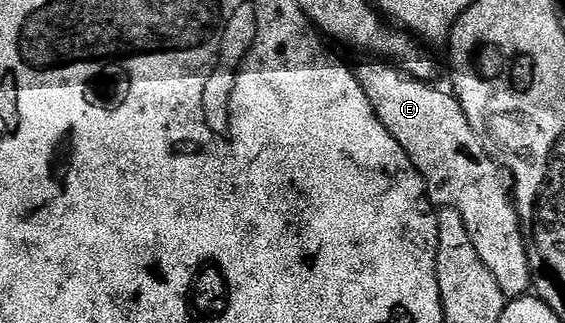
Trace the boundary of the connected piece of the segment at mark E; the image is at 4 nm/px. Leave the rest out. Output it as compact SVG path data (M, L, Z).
M371 62L354 69L359 85L365 90L365 98L373 106L377 118L389 130L393 138L409 154L413 166L421 174L427 187L427 196L432 205L452 208L461 214L465 222L465 230L469 230L469 239L477 249L481 262L489 266L489 274L497 278L497 286L501 286L504 296L518 298L532 291L531 267L527 257L527 247L523 244L523 226L519 222L519 214L515 210L513 188L509 183L506 171L481 146L481 142L473 134L469 126L469 118L465 118L465 110L461 110L459 99L450 91L442 92L434 88L434 83L426 80L415 80L406 72L387 62Z

